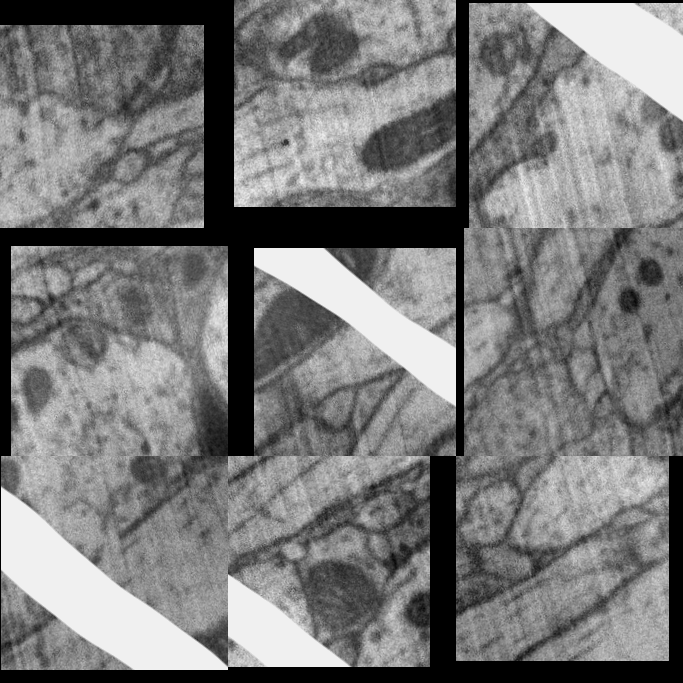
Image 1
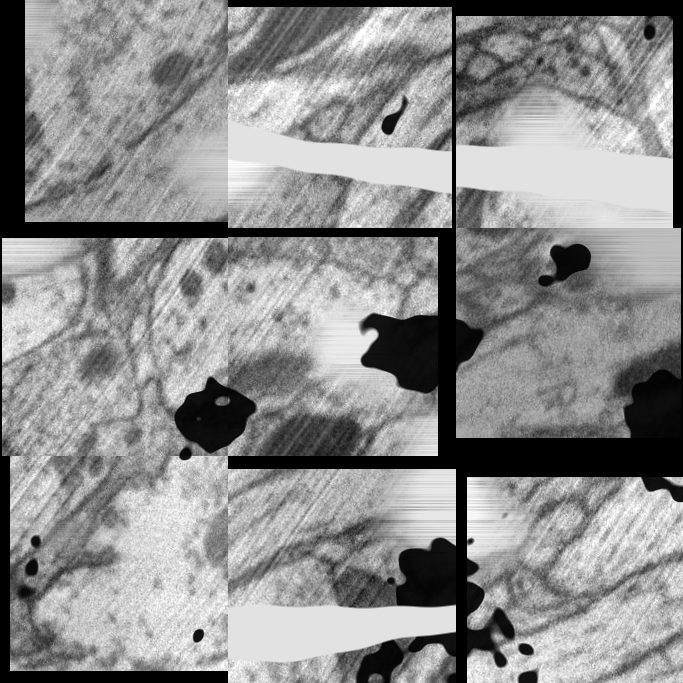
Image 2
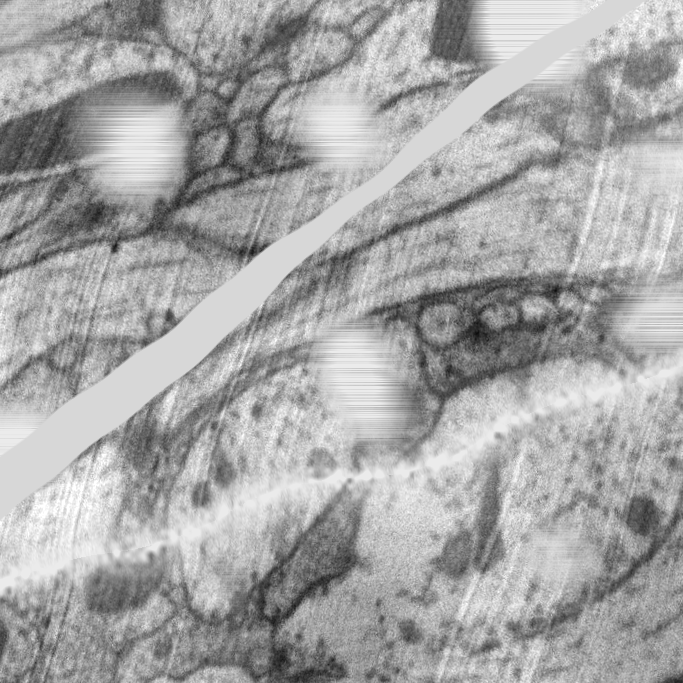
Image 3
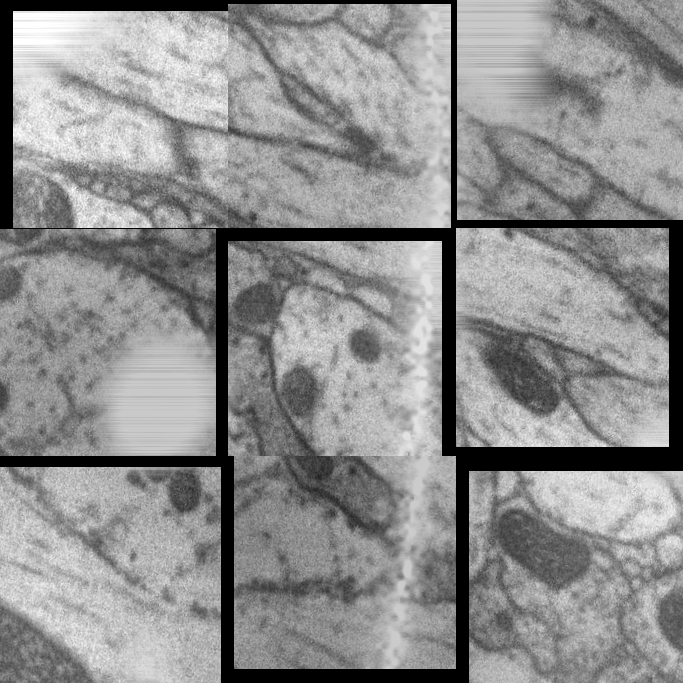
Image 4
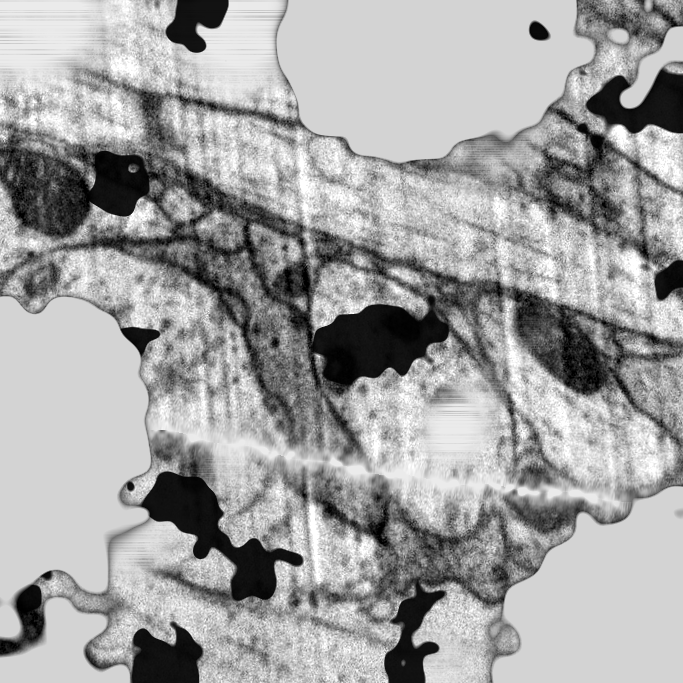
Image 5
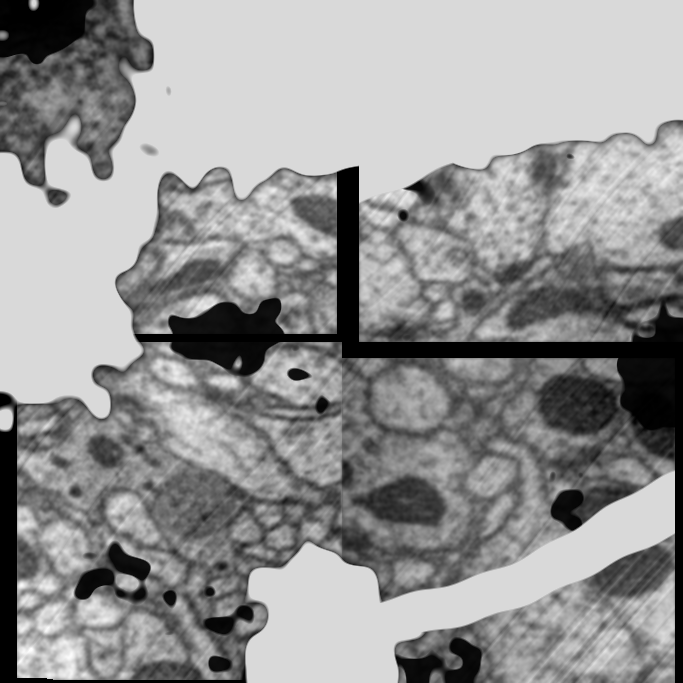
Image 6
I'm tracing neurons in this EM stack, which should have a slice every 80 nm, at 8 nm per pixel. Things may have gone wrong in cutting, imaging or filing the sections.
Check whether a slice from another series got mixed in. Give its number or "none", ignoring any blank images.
6

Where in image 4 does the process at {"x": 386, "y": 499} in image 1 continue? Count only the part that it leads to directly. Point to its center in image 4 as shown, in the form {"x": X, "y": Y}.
{"x": 188, "y": 233}

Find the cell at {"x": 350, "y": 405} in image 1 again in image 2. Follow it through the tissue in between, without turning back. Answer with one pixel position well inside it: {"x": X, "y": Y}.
{"x": 325, "y": 127}

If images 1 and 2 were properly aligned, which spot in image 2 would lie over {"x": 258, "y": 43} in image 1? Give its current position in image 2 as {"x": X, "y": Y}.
{"x": 509, "y": 263}

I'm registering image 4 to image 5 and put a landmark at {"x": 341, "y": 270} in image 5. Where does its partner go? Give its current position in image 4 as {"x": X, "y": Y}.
{"x": 298, "y": 290}

